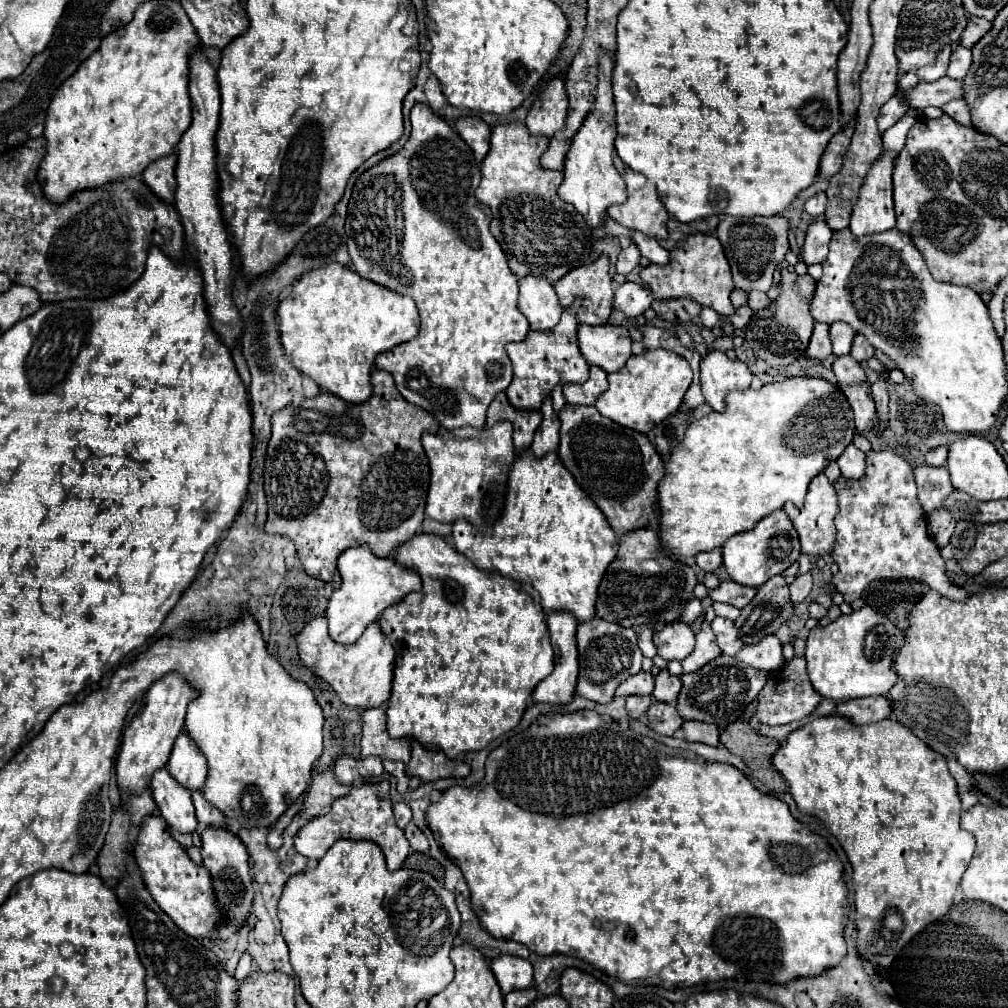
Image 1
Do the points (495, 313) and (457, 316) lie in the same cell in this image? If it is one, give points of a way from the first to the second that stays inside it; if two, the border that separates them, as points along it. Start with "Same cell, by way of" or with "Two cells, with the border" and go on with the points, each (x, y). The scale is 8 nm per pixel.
Same cell, by way of (476, 307)

